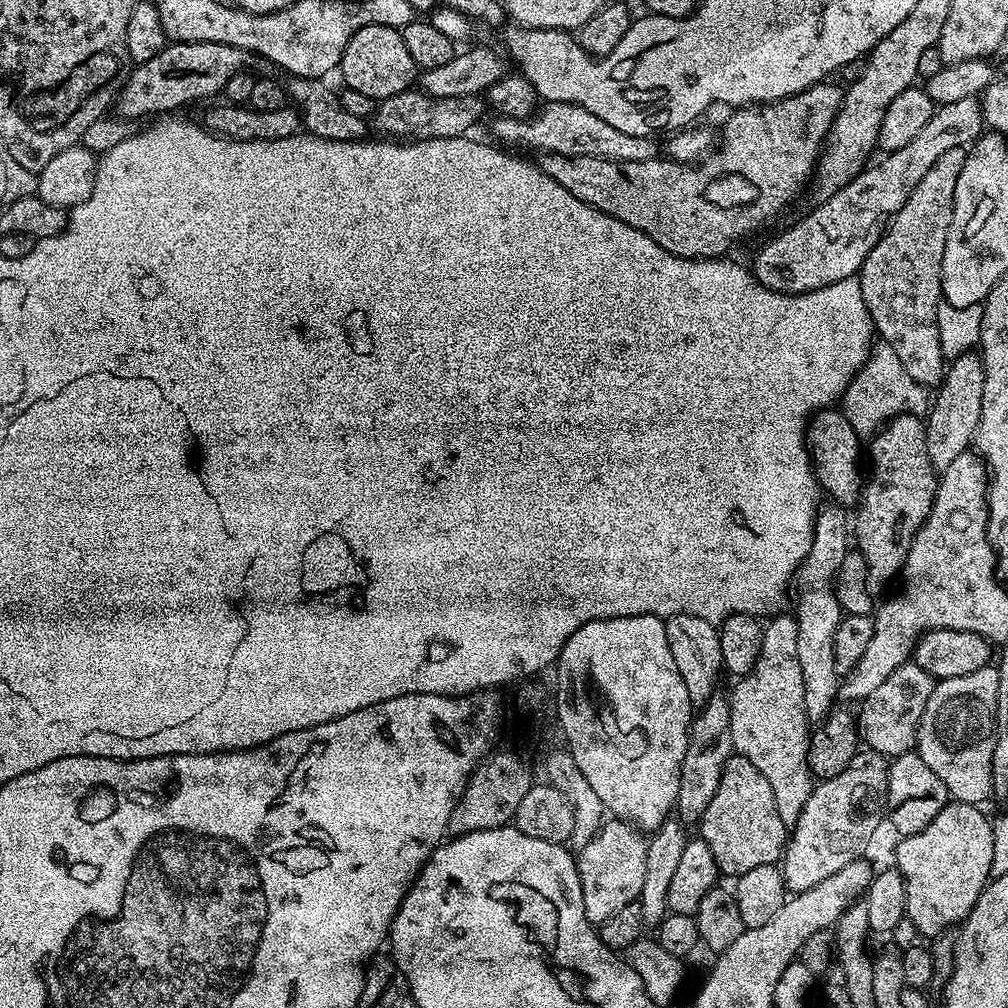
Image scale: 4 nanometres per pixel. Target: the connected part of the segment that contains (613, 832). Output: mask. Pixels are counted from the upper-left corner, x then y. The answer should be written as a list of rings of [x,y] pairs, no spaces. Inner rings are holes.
[[[617,818],[605,819],[594,838],[590,838],[590,842],[579,849],[576,869],[582,882],[582,906],[586,910],[586,918],[593,926],[599,926],[606,922],[606,918],[618,914],[622,906],[630,906],[639,901],[642,881],[646,878],[647,849],[645,833],[633,827],[627,820]]]

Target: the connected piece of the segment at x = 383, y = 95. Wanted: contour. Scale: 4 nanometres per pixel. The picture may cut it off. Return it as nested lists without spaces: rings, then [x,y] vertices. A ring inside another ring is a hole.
[[[377,24],[366,26],[352,35],[340,59],[338,72],[344,75],[343,87],[358,90],[377,102],[409,91],[418,76],[414,58],[410,58],[406,42],[400,37],[400,29]]]

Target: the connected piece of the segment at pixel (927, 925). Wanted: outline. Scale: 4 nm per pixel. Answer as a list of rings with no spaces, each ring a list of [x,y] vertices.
[[[950,802],[926,830],[899,841],[894,867],[906,882],[906,914],[921,937],[933,938],[963,924],[993,875],[992,820],[980,811],[974,804]]]

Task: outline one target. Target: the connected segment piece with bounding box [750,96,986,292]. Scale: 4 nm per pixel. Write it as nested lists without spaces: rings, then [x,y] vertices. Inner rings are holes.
[[[977,97],[961,98],[958,102],[941,104],[936,113],[922,126],[922,131],[915,138],[898,150],[887,153],[876,165],[865,167],[859,172],[838,194],[834,194],[826,200],[819,201],[813,212],[808,212],[797,224],[789,226],[785,232],[777,234],[773,240],[768,240],[760,248],[756,261],[750,264],[751,271],[763,288],[769,288],[775,292],[809,292],[818,290],[822,286],[830,286],[830,282],[842,282],[842,278],[850,278],[859,273],[861,266],[866,262],[866,254],[874,250],[874,246],[880,241],[880,235],[888,227],[897,210],[910,198],[914,186],[922,182],[926,170],[946,154],[946,150],[955,148],[967,149],[976,143],[985,131],[984,112],[980,108],[980,100]]]

